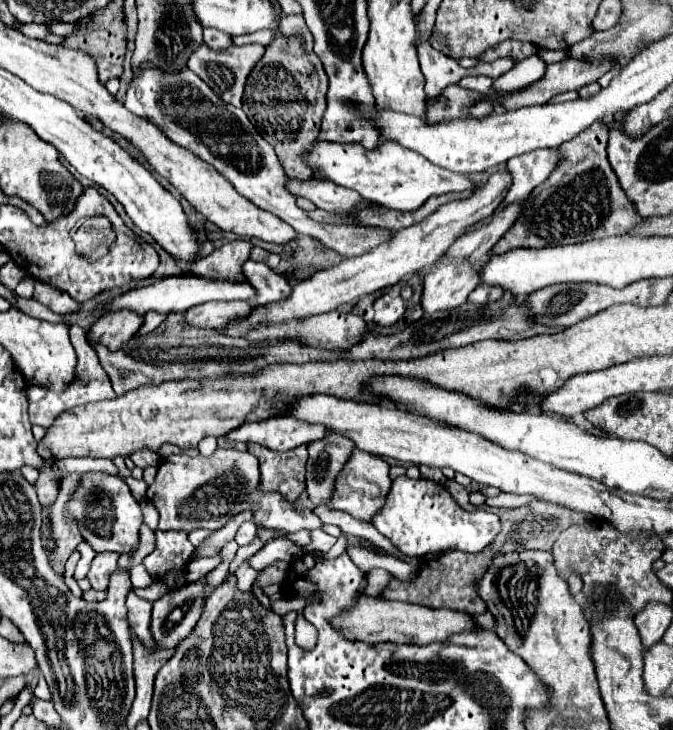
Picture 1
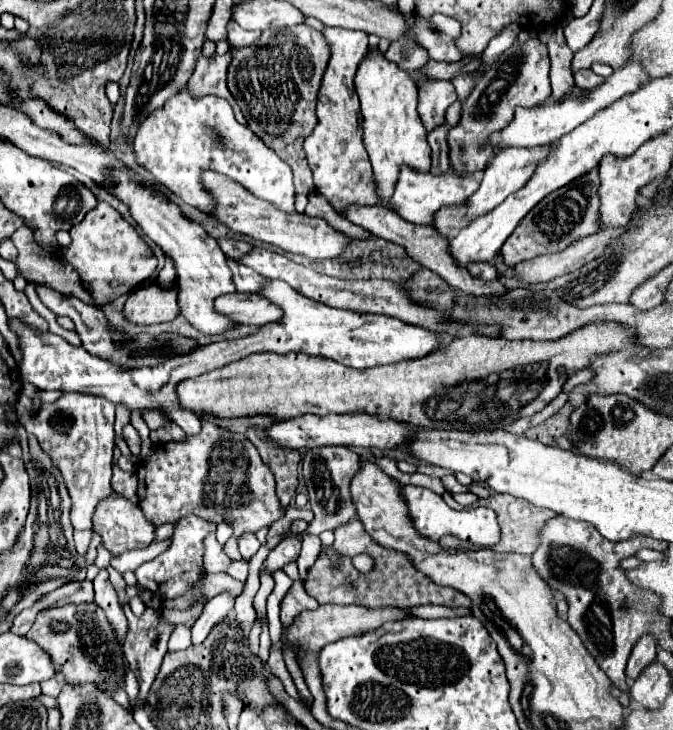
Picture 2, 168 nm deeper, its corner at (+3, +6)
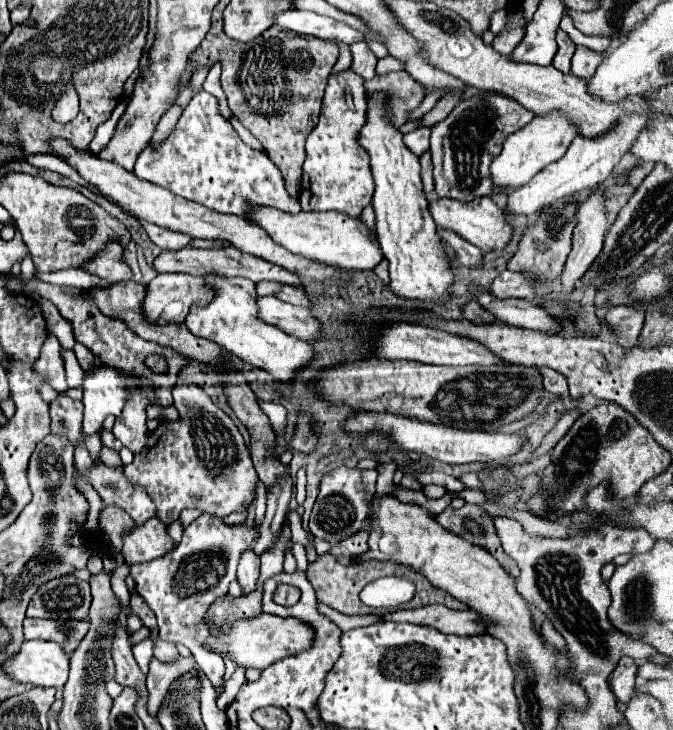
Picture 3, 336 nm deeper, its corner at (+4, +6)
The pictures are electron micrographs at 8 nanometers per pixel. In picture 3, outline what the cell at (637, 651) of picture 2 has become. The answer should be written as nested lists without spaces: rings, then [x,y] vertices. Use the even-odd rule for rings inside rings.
[[[621,658],[617,668],[613,670],[613,676],[609,676],[609,684],[613,688],[613,694],[617,696],[619,704],[627,704],[631,696],[635,694],[635,674],[637,664],[633,658]]]

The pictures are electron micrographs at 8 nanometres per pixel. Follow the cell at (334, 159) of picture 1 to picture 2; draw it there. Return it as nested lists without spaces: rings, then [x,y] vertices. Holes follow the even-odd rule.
[[[402,168],[400,178],[394,186],[394,194],[390,196],[390,204],[396,208],[396,212],[414,224],[430,224],[432,214],[446,204],[460,204],[478,188],[478,182],[474,176],[460,176],[458,172],[446,172],[446,174],[432,174],[432,172],[414,172],[412,168]]]

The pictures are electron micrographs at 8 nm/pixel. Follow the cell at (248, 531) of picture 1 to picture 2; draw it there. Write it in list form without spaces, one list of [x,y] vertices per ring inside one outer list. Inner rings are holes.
[[[244,532],[244,534],[238,538],[238,550],[240,550],[240,554],[242,554],[246,560],[250,560],[250,558],[256,554],[258,548],[260,548],[260,542],[258,542],[256,534]]]

